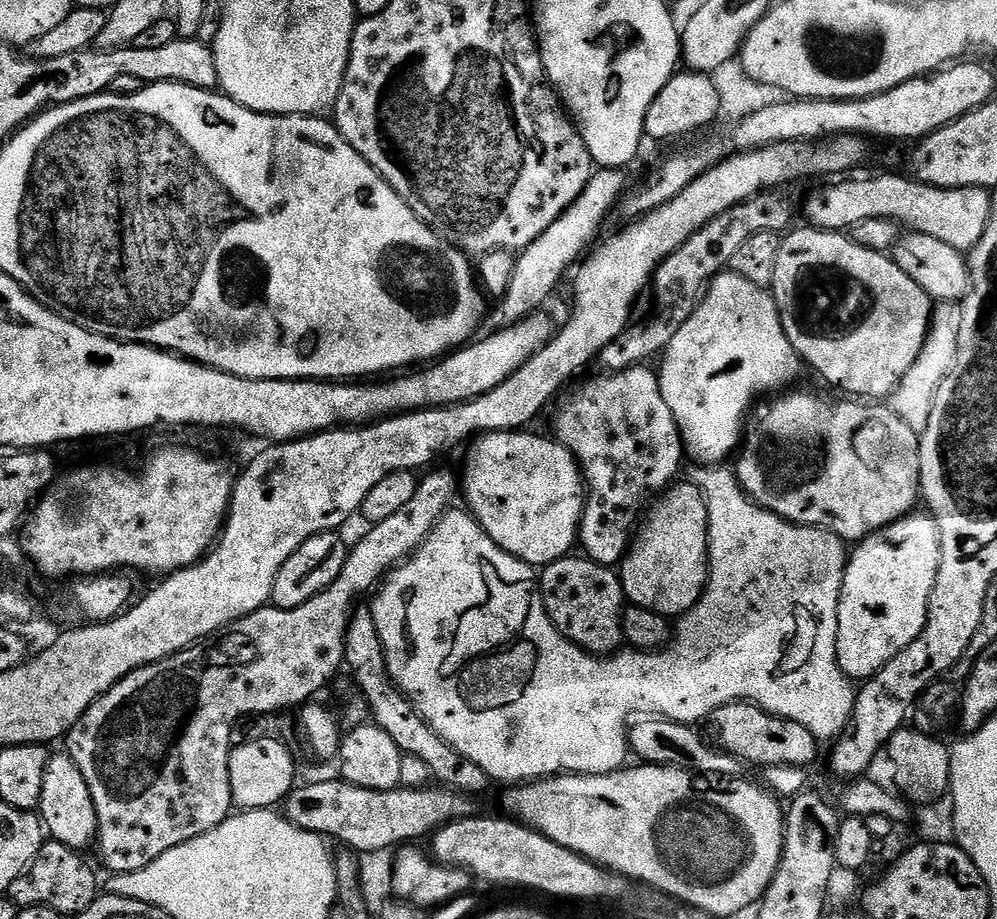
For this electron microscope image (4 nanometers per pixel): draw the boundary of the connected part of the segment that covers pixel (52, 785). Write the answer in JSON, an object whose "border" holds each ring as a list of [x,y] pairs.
{"border":[[[67,754],[49,755],[48,764],[42,778],[42,798],[38,815],[53,840],[62,842],[67,848],[84,850],[88,843],[97,839],[96,811],[86,786],[86,778],[78,770],[76,763]]]}

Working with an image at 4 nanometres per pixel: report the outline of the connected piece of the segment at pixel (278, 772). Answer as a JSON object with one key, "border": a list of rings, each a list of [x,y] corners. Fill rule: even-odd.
{"border":[[[271,735],[258,742],[246,742],[246,746],[231,749],[228,754],[228,773],[232,803],[240,808],[272,808],[283,805],[296,780],[296,764],[292,754],[280,740],[272,740]]]}

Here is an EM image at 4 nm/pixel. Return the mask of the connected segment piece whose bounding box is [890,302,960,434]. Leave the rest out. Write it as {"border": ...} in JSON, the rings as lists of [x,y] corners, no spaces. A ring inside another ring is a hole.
{"border":[[[940,302],[935,305],[924,348],[918,354],[914,366],[910,366],[904,380],[890,397],[892,412],[898,414],[898,418],[902,418],[902,422],[906,422],[906,426],[910,426],[910,430],[914,430],[917,434],[926,430],[934,394],[952,367],[952,358],[956,355],[956,330],[959,319],[960,310],[955,303]]]}

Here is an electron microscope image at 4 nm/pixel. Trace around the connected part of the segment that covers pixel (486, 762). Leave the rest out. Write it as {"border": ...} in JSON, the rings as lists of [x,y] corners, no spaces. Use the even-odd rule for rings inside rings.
{"border":[[[700,466],[695,469],[697,472],[690,476],[691,483],[695,484],[704,496],[704,501],[708,504],[708,558],[710,561],[710,571],[708,574],[708,587],[704,589],[700,595],[700,601],[689,612],[685,612],[683,616],[675,621],[674,631],[667,645],[658,652],[638,652],[635,650],[620,650],[615,654],[607,656],[594,656],[591,652],[586,652],[579,648],[577,644],[572,644],[556,627],[552,624],[552,619],[548,617],[548,611],[544,608],[544,599],[538,591],[538,576],[534,571],[533,565],[522,562],[518,558],[514,558],[510,554],[506,554],[501,548],[490,539],[483,530],[480,529],[480,523],[473,520],[467,511],[449,510],[445,512],[444,517],[437,522],[434,530],[424,539],[424,543],[404,561],[403,564],[392,569],[387,576],[384,577],[379,585],[378,591],[375,593],[376,601],[371,601],[370,607],[374,614],[374,622],[378,626],[378,634],[382,638],[382,646],[384,653],[388,659],[388,672],[392,676],[392,681],[396,683],[397,688],[412,701],[412,707],[419,712],[427,724],[440,735],[454,750],[458,750],[470,762],[474,762],[482,770],[486,770],[486,774],[493,781],[501,780],[504,786],[516,786],[521,782],[531,782],[539,780],[546,776],[558,776],[561,774],[575,774],[577,776],[601,776],[602,774],[610,774],[617,771],[618,763],[616,764],[616,752],[625,751],[626,741],[630,731],[630,721],[633,718],[663,718],[665,720],[673,720],[679,724],[690,724],[693,726],[707,721],[708,715],[714,710],[718,710],[727,704],[737,702],[747,702],[756,704],[759,708],[770,713],[772,716],[781,716],[784,720],[794,722],[798,726],[802,726],[808,731],[809,737],[813,741],[828,740],[827,742],[835,741],[836,737],[845,735],[849,731],[852,723],[852,711],[856,705],[857,689],[854,687],[853,681],[849,680],[844,672],[841,671],[836,661],[836,635],[838,634],[838,606],[840,605],[840,591],[844,585],[844,569],[846,567],[846,544],[840,537],[835,536],[833,532],[829,532],[827,528],[808,528],[804,524],[791,524],[789,520],[782,519],[781,516],[775,516],[773,512],[767,512],[764,508],[759,508],[754,501],[749,500],[744,492],[740,489],[740,484],[737,483],[731,471],[723,472],[725,469],[720,466]]]}

